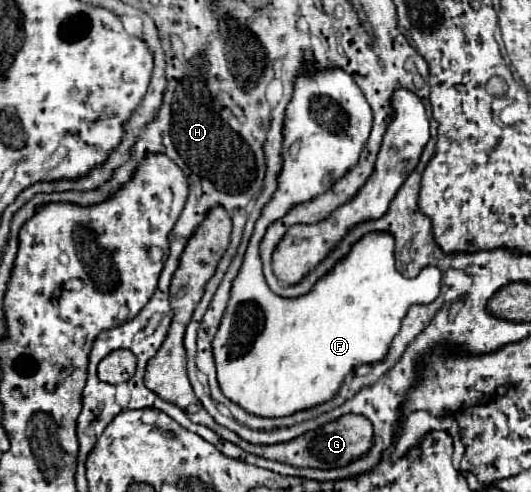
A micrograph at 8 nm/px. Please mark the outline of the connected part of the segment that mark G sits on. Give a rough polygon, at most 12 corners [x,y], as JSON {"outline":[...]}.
{"outline":[[202,407],[190,415],[248,453],[296,467],[348,465],[372,447],[372,423],[336,419],[292,443],[254,445]]}

